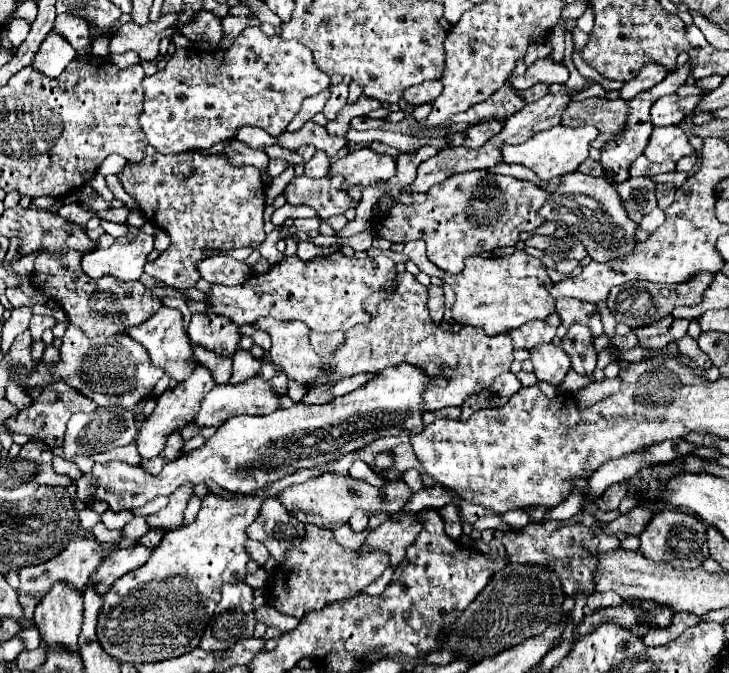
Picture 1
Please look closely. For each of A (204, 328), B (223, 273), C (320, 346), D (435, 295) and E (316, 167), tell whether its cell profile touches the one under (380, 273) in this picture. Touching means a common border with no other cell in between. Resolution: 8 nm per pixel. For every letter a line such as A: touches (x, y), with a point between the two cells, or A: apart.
A: touches (225, 317)
B: touches (232, 285)
C: touches (325, 333)
D: apart
E: apart

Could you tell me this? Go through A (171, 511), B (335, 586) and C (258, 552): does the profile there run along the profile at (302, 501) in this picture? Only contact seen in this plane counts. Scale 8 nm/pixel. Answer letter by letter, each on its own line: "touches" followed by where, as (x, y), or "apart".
A: apart
B: touches (319, 527)
C: apart

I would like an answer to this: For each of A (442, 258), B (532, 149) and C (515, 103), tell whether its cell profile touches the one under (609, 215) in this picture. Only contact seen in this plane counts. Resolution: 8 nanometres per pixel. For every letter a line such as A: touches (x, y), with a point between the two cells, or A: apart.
A: touches (542, 206)
B: touches (569, 172)
C: apart

